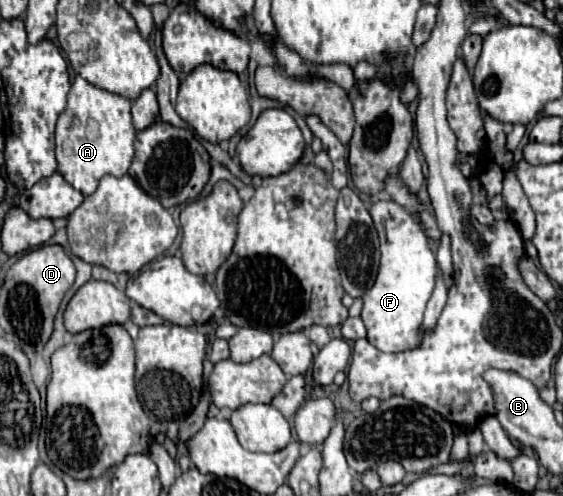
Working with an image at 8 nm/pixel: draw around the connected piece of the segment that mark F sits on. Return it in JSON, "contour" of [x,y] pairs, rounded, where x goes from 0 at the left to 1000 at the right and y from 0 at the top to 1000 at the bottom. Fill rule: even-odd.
{"contour":[[[671,403],[657,431],[675,476],[675,540],[664,577],[643,597],[643,645],[654,665],[654,685],[679,710],[714,710],[746,694],[750,637],[757,609],[767,597],[778,552],[774,516],[764,504],[757,476],[735,435],[700,403]]]}

